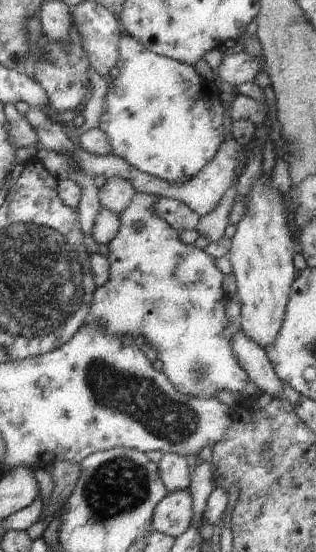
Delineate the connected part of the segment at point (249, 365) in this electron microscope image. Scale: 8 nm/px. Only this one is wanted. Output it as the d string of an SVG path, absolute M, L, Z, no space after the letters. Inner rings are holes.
M240 331L235 332L231 340L238 362L259 394L265 393L272 399L281 398L280 379L273 373L268 357L263 349L247 339Z

